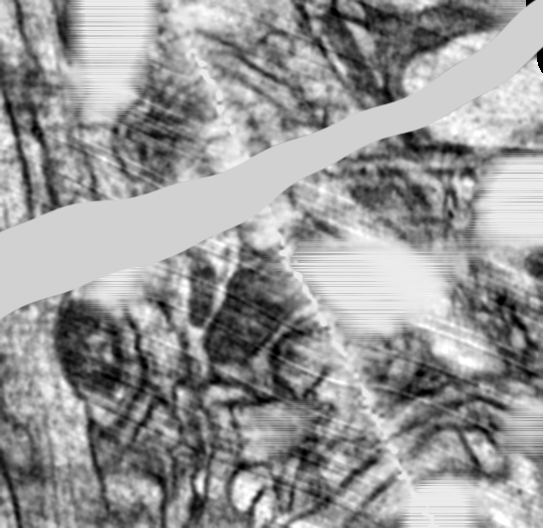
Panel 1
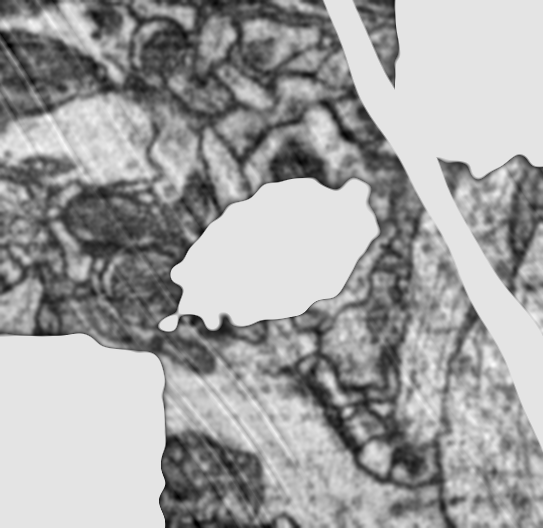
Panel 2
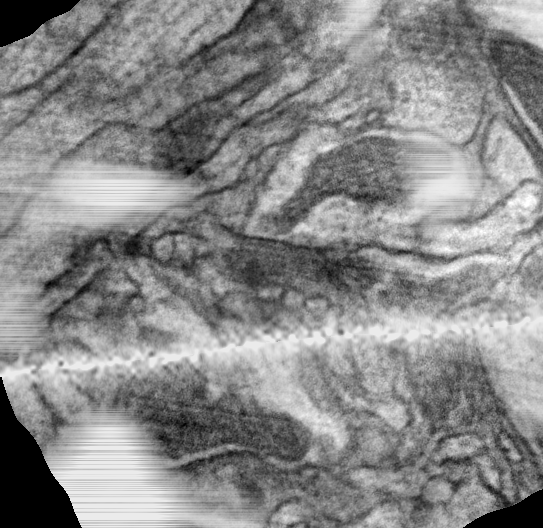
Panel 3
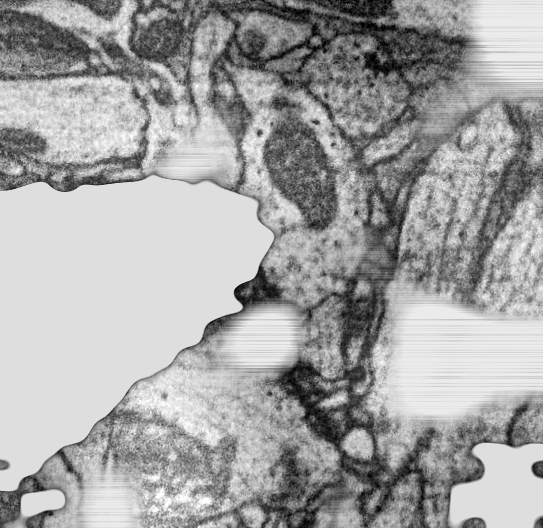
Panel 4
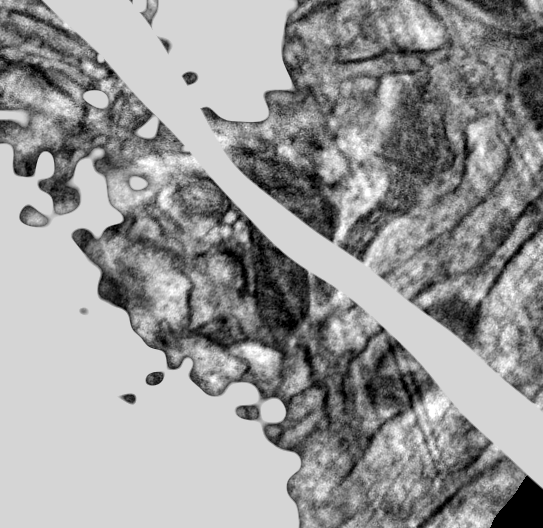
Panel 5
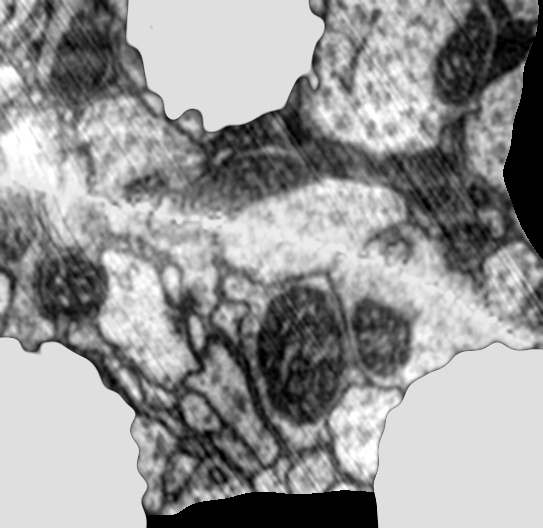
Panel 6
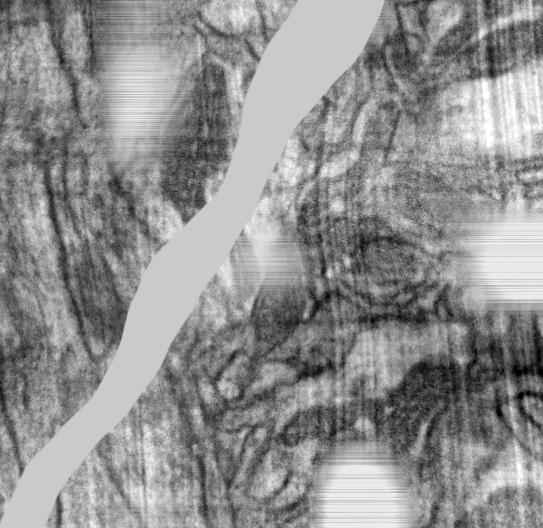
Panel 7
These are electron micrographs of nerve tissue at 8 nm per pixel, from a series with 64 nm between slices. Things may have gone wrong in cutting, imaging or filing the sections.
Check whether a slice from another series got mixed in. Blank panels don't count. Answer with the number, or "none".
6

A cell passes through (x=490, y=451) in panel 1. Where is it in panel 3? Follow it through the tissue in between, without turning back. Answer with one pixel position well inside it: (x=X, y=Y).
(x=279, y=520)

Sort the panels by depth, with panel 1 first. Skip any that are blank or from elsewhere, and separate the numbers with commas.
1, 5, 7, 3, 4, 2

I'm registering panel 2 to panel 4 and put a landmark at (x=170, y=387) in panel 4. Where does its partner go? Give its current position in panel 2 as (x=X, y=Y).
(x=195, y=401)

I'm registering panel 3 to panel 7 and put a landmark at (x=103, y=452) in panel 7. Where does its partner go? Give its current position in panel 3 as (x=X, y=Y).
(x=56, y=167)

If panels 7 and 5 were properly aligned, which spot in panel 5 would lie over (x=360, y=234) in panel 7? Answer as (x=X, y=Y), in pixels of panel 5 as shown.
(x=248, y=168)

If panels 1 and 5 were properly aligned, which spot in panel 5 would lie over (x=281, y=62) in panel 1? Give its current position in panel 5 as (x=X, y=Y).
(x=335, y=45)

